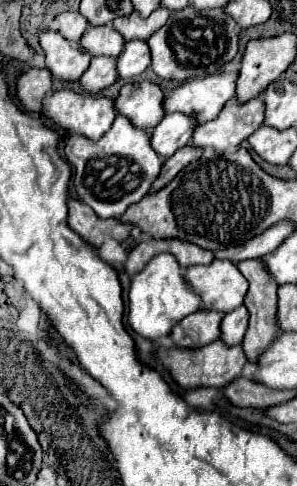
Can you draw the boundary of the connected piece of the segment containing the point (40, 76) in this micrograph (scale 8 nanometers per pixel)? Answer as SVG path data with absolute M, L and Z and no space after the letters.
M29 69L17 79L17 95L25 111L41 111L45 95L51 93L53 75L49 69Z

